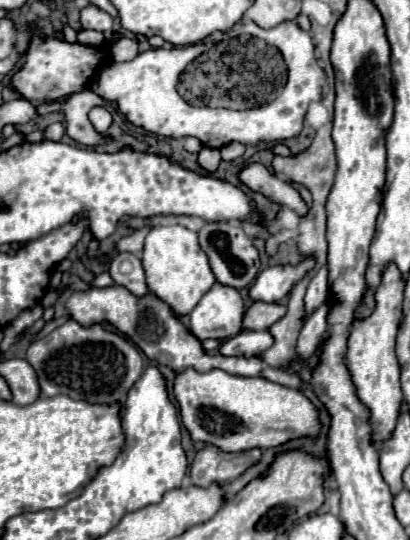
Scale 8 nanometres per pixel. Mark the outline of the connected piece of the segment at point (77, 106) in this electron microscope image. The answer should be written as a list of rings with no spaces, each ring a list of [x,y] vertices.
[[[84,90],[78,94],[68,96],[64,102],[44,102],[38,104],[38,116],[46,116],[50,112],[62,112],[66,116],[67,134],[82,146],[102,146],[112,142],[110,136],[100,134],[94,130],[94,126],[88,120],[88,112],[92,106],[106,104],[98,94],[92,90]]]

